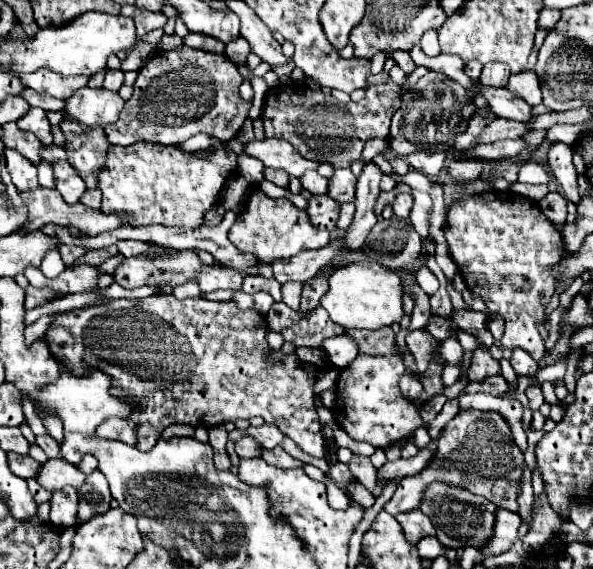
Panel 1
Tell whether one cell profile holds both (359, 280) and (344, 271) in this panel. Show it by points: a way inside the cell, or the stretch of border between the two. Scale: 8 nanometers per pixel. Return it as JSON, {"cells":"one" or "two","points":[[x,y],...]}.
{"cells":"one","points":[[351,277]]}

